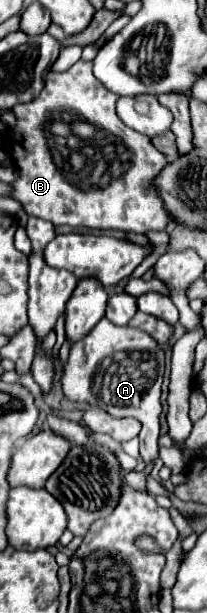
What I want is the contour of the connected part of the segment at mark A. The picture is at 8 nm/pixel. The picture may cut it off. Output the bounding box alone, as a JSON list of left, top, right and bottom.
[61,318,165,462]

